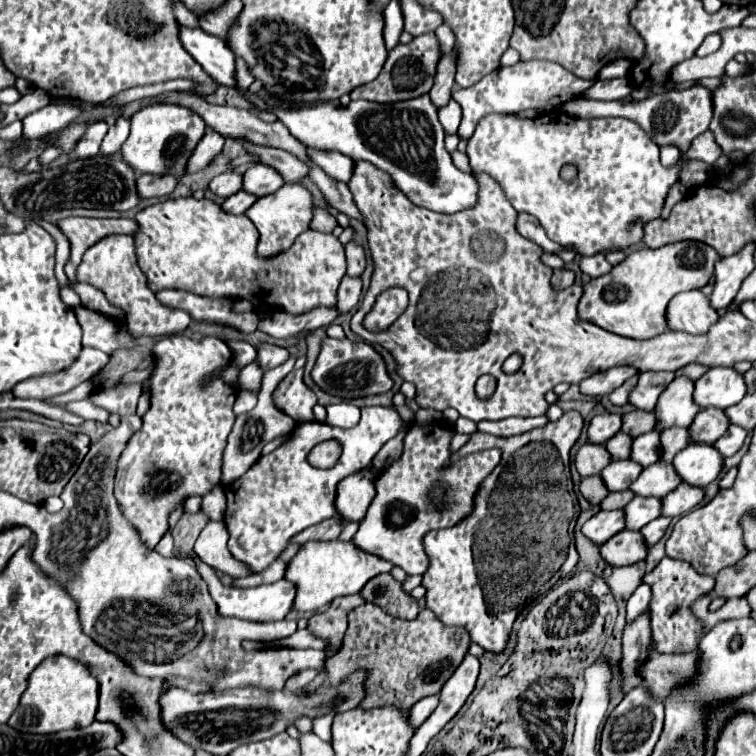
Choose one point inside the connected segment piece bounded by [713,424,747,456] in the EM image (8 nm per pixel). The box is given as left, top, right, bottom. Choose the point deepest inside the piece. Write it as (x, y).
(732, 440)

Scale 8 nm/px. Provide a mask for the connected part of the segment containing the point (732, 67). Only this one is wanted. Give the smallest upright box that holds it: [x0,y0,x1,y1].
[725,59,753,78]

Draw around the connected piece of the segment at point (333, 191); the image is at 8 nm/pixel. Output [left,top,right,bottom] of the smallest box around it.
[307,160,363,220]

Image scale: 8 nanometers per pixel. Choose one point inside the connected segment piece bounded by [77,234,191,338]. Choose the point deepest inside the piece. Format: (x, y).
(109, 265)

